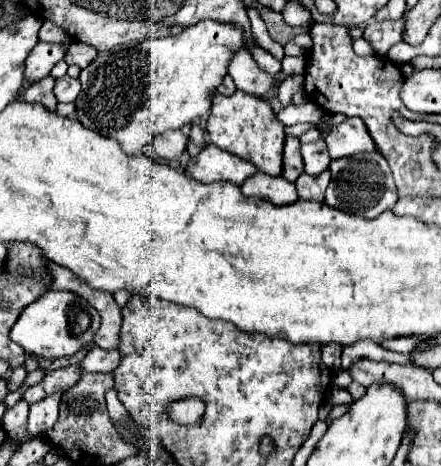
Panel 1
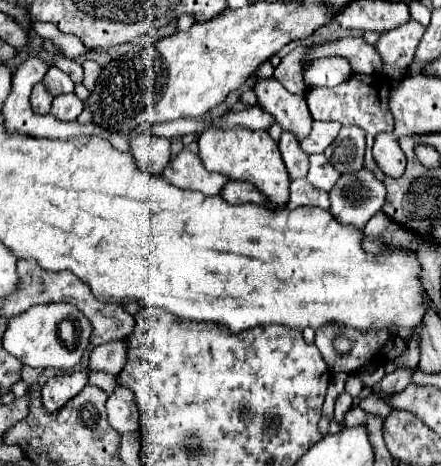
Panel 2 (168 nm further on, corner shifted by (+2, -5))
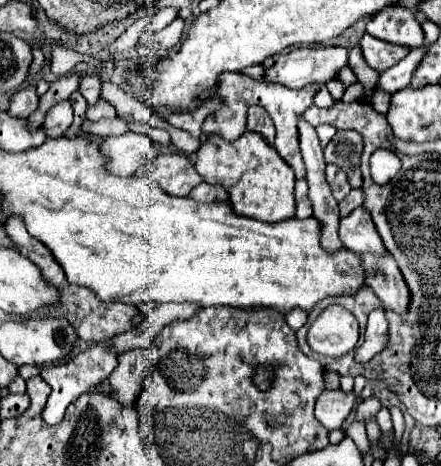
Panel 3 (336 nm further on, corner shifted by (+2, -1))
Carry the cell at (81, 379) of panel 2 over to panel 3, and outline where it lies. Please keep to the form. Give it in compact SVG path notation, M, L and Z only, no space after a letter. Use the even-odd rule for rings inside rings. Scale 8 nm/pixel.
M101 341L101 343L93 345L93 347L89 347L87 351L79 353L77 357L69 359L67 363L41 369L43 381L47 385L51 385L51 395L47 399L47 405L45 405L45 411L43 411L43 419L45 421L59 421L71 401L75 401L81 393L87 393L87 391L99 387L101 383L105 383L105 379L109 377L109 373L115 367L117 367L117 357L107 349L107 341Z

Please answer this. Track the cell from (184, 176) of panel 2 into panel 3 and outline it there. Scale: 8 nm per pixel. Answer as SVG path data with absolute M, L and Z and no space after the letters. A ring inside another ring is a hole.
M183 153L159 155L151 165L143 165L143 169L139 169L135 175L157 181L163 191L177 197L187 197L193 187L205 181L195 171L193 161Z

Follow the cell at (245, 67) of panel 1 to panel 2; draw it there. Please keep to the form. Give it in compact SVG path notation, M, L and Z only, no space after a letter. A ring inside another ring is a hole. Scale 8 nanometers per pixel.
M273 77L257 81L253 91L255 91L257 99L259 99L259 107L265 109L267 113L271 113L275 117L275 121L283 129L287 129L287 131L291 131L295 135L295 139L299 143L311 133L313 119L309 115L305 95L289 93Z

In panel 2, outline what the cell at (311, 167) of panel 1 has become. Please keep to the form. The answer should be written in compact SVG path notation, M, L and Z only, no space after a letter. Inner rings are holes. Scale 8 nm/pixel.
M309 155L309 173L307 181L325 193L329 193L335 187L335 181L339 179L339 171L327 161L325 155Z

